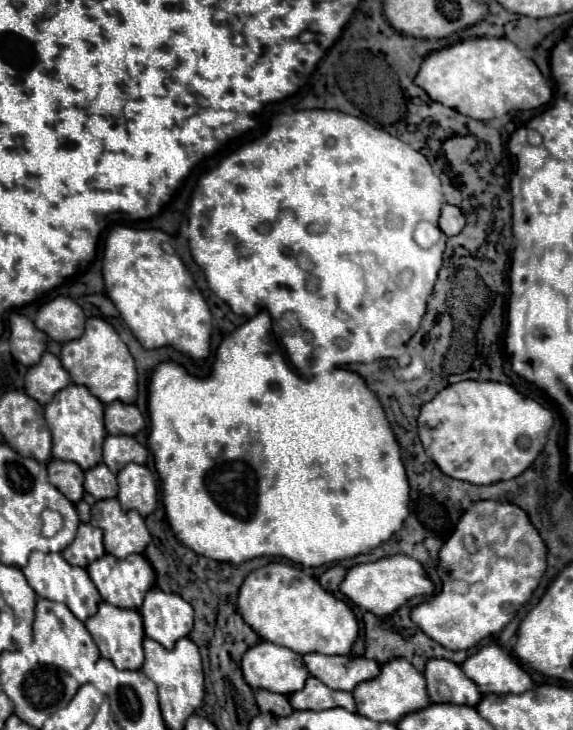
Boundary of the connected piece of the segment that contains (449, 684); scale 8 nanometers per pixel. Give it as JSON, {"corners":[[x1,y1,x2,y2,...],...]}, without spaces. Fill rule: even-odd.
{"corners":[[430,660,424,676,428,684,428,696,434,704,476,706,482,698,476,684,468,680,462,668,450,660]]}

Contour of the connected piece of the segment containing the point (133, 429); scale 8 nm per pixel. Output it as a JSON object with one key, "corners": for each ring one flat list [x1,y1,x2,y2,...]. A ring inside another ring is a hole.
{"corners":[[120,402,108,404,104,410,104,420,108,434,136,436,146,428,144,418,134,404,120,404]]}

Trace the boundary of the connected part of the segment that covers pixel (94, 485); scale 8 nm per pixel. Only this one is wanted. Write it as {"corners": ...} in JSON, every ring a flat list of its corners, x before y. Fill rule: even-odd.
{"corners":[[98,464,96,468,90,468,90,470,86,472,84,490,86,490,88,494,92,494,96,500,116,498,116,494,118,494,116,476,108,470,106,464]]}

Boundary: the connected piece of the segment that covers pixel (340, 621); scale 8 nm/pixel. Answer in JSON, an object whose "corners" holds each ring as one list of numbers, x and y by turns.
{"corners":[[272,562,250,572,240,586,238,608,244,622,262,640,290,648,296,654,350,654,358,636,358,622,352,610,326,592,312,576,284,562]]}

